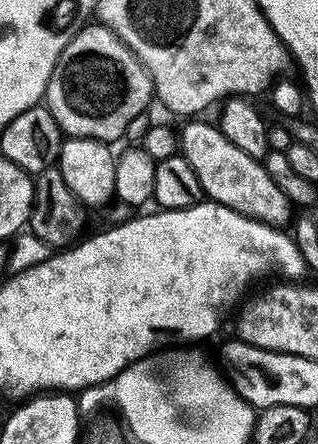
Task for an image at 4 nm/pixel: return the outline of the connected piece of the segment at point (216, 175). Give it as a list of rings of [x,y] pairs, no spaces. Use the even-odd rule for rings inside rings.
[[[202,118],[191,119],[180,130],[180,152],[186,161],[196,170],[196,178],[200,178],[203,193],[213,203],[223,204],[240,214],[250,216],[261,224],[286,226],[291,223],[290,200],[276,186],[276,182],[266,172],[265,163],[252,159],[240,146],[232,146],[222,133],[221,127],[205,124]]]

